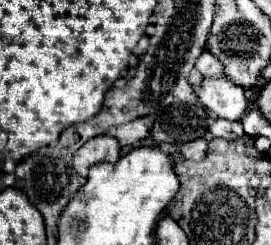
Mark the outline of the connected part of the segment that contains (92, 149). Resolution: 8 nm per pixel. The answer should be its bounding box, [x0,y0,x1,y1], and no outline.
[74,136,120,176]

